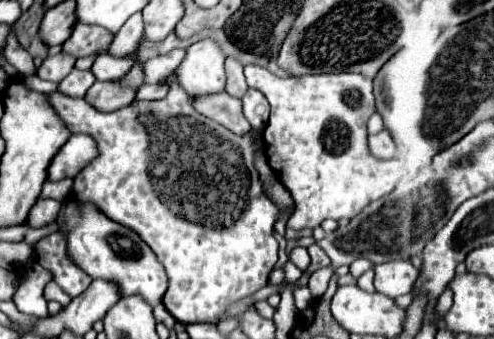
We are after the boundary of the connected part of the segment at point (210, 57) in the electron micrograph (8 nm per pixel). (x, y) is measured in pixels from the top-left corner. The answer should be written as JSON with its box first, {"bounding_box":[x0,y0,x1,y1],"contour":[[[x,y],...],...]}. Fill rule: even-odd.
{"bounding_box":[176,38,224,98],"contour":[[[204,38],[188,48],[188,56],[176,72],[190,98],[224,90],[224,58],[224,52],[212,38]]]}

